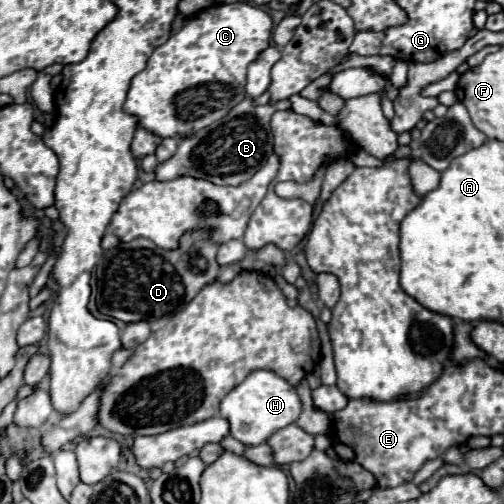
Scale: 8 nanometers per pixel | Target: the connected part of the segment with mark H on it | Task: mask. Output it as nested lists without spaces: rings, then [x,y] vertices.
[[[252,371],[238,387],[234,387],[220,403],[220,417],[228,419],[230,435],[244,445],[260,445],[272,433],[294,423],[300,415],[300,399],[296,389],[272,371]]]

